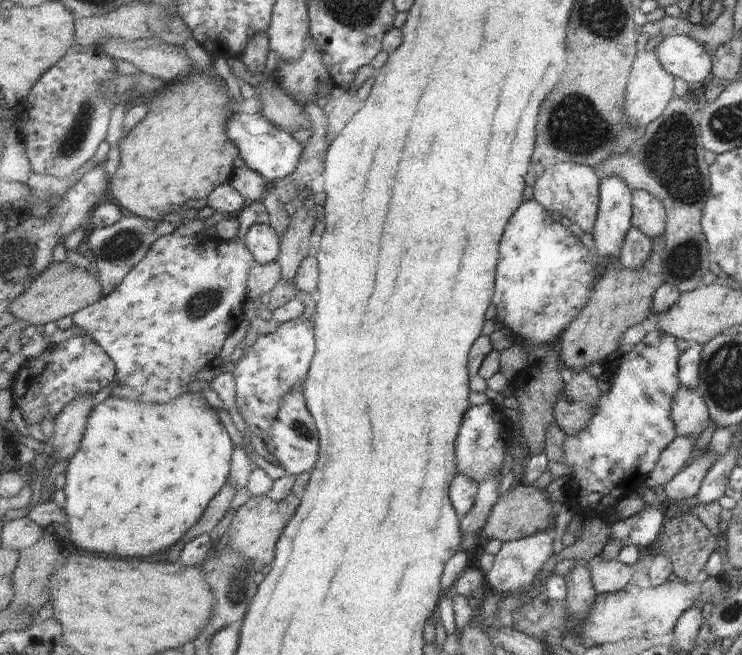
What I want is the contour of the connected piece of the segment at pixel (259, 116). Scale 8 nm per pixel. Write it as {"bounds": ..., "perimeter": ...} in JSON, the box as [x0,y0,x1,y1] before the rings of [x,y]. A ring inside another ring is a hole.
{"bounds":[228,112,305,185],"perimeter":[[[263,112],[248,114],[236,113],[229,118],[228,136],[238,145],[241,156],[247,166],[264,175],[271,185],[295,173],[305,153],[302,146],[292,134],[273,123]]]}

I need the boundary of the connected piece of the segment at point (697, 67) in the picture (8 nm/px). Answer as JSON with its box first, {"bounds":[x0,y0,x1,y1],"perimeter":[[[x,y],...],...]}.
{"bounds":[655,35,712,84],"perimeter":[[[686,35],[664,37],[655,46],[658,60],[672,76],[690,84],[711,79],[712,55],[704,45]]]}

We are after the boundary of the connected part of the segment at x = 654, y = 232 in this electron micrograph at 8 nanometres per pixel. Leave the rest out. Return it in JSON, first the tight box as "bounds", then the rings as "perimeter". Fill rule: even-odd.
{"bounds":[632,191,667,240],"perimeter":[[[632,191],[632,223],[652,240],[665,233],[667,212],[664,205],[649,192]]]}

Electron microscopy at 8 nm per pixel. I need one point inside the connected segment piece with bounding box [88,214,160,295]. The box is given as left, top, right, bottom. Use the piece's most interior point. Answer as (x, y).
(119, 249)

